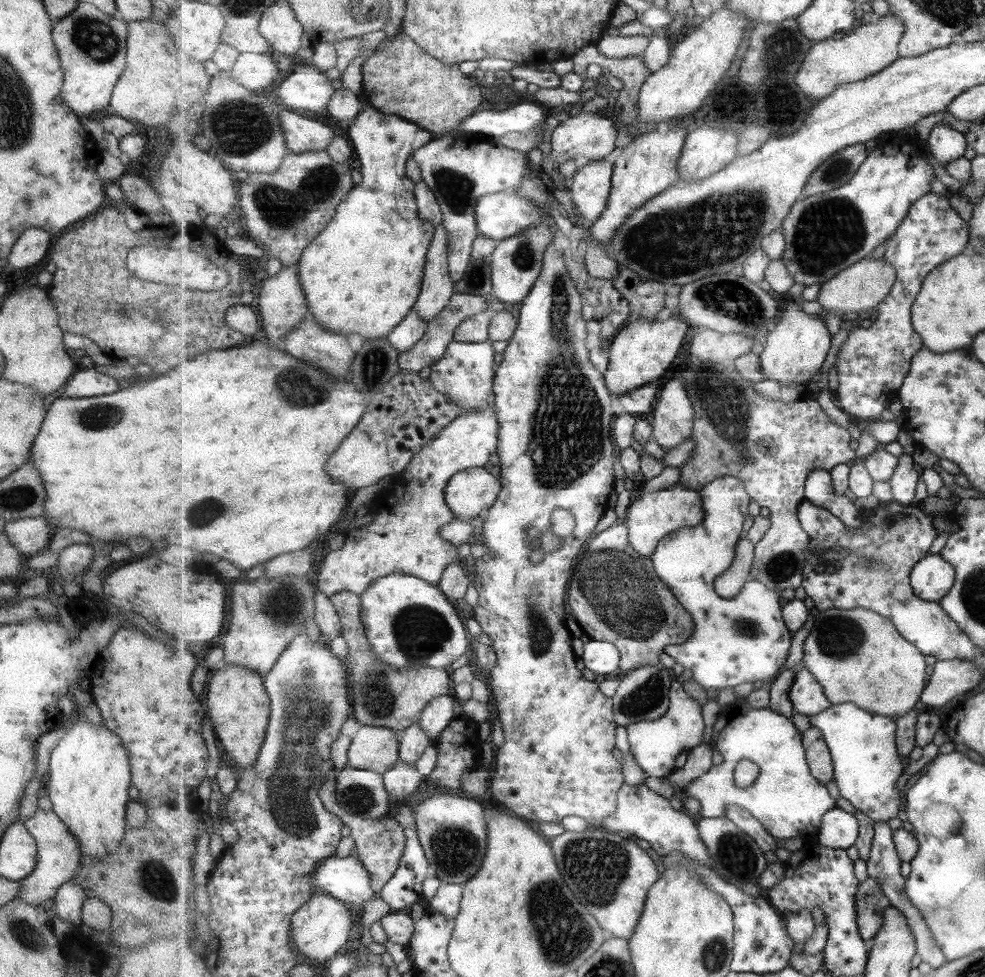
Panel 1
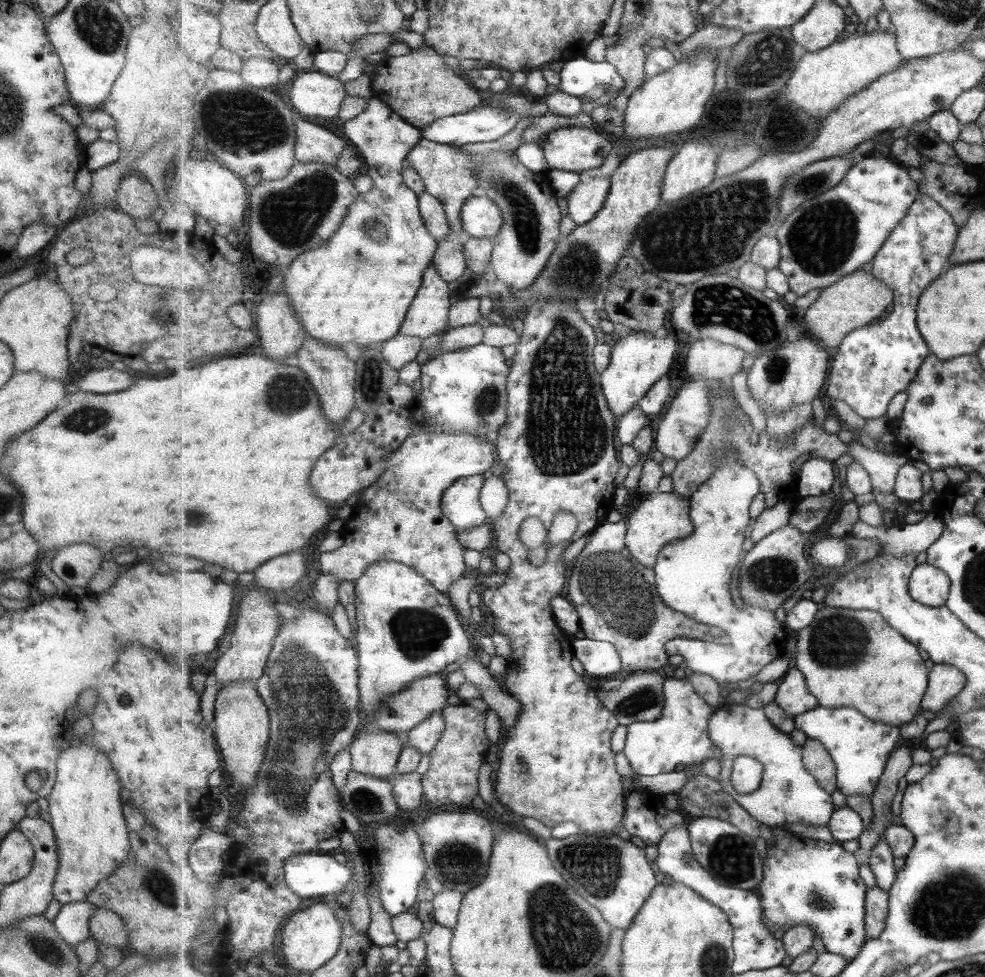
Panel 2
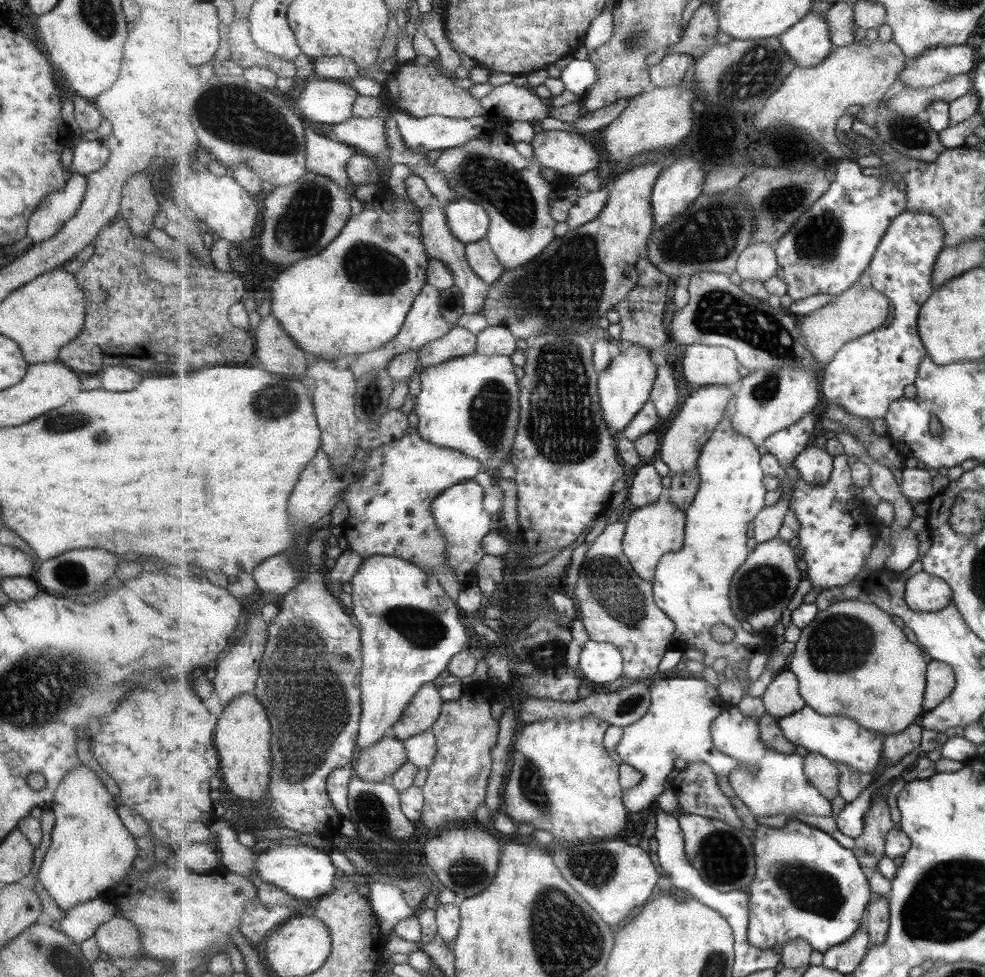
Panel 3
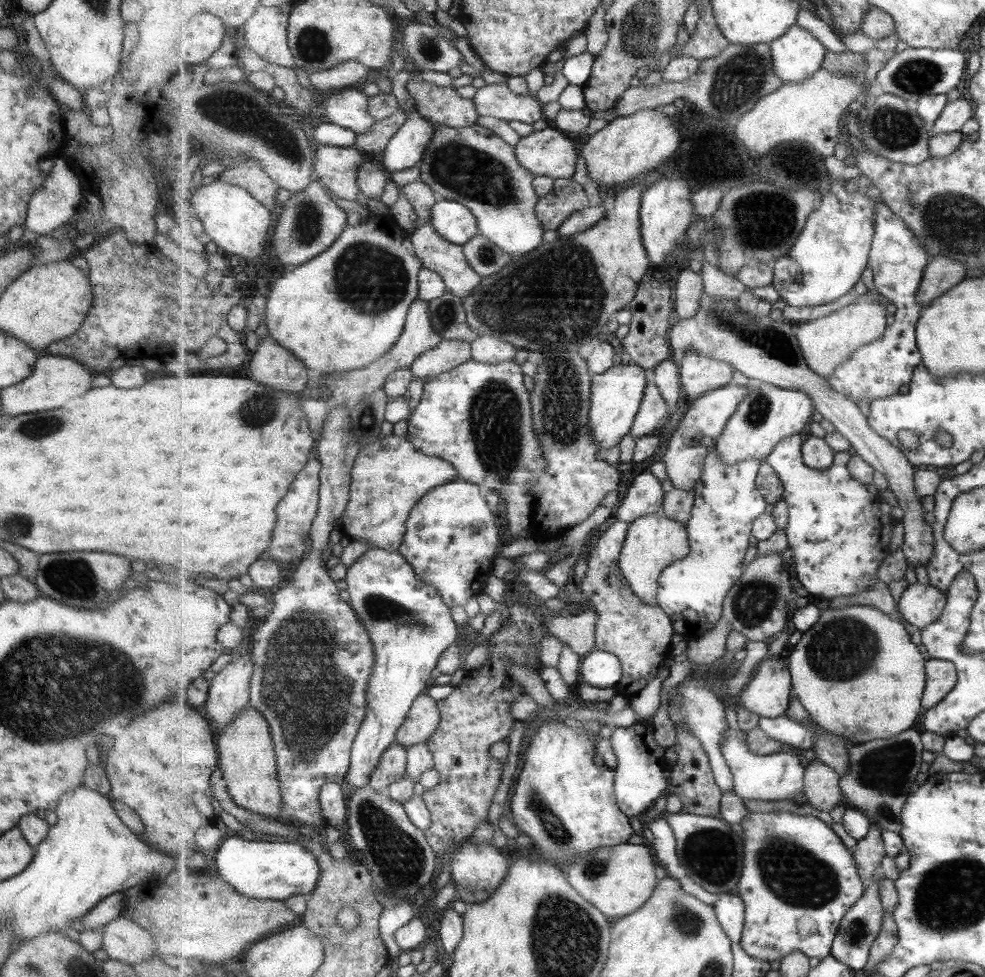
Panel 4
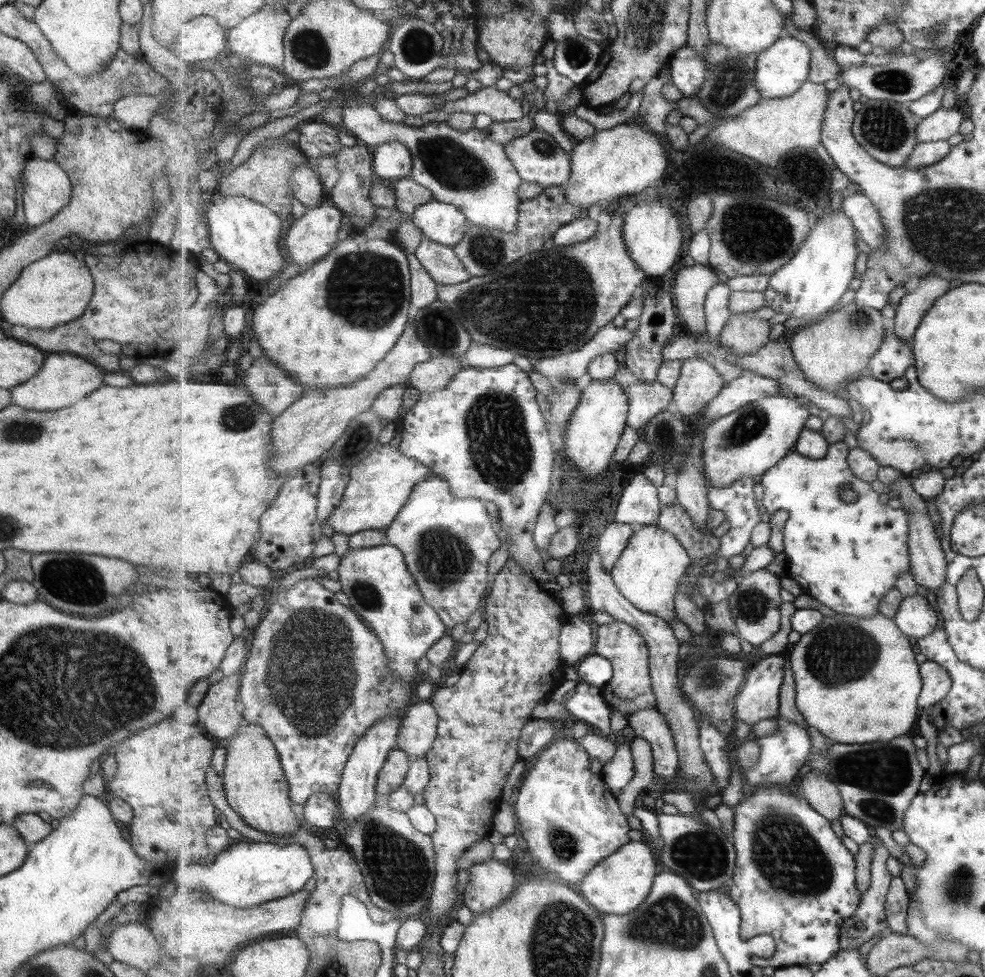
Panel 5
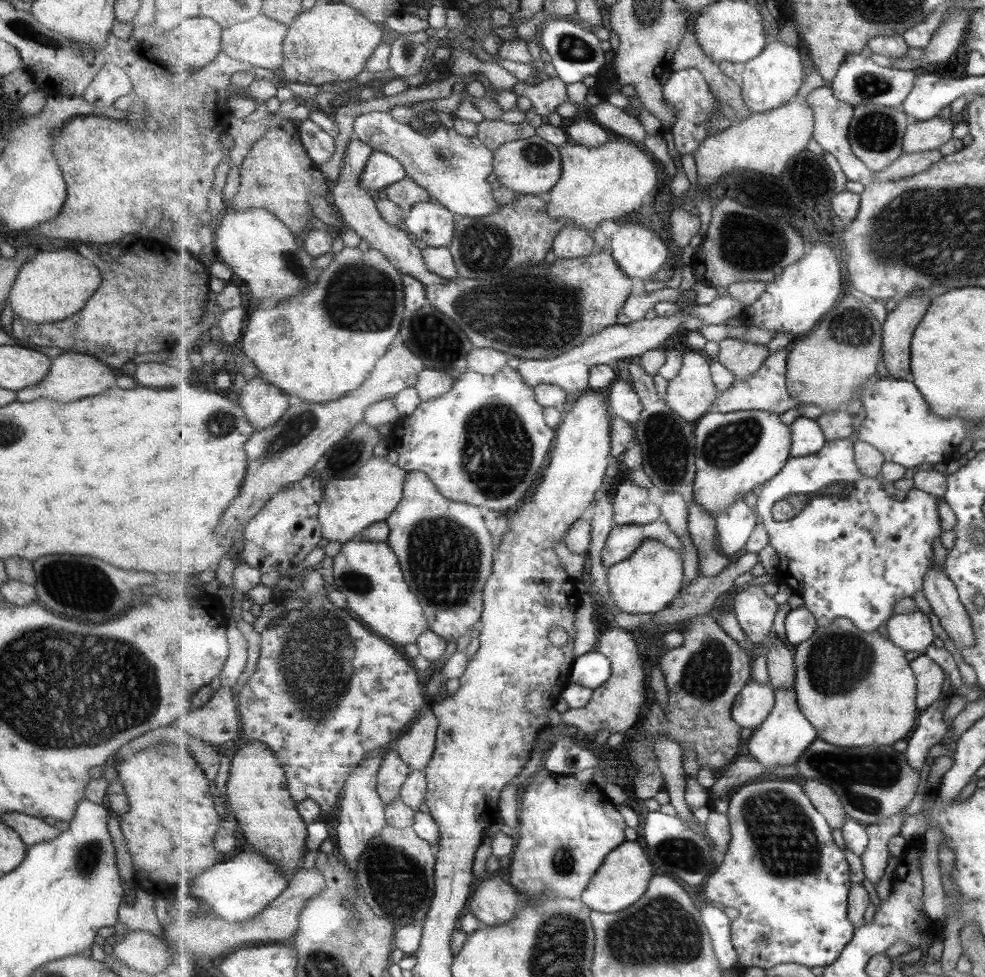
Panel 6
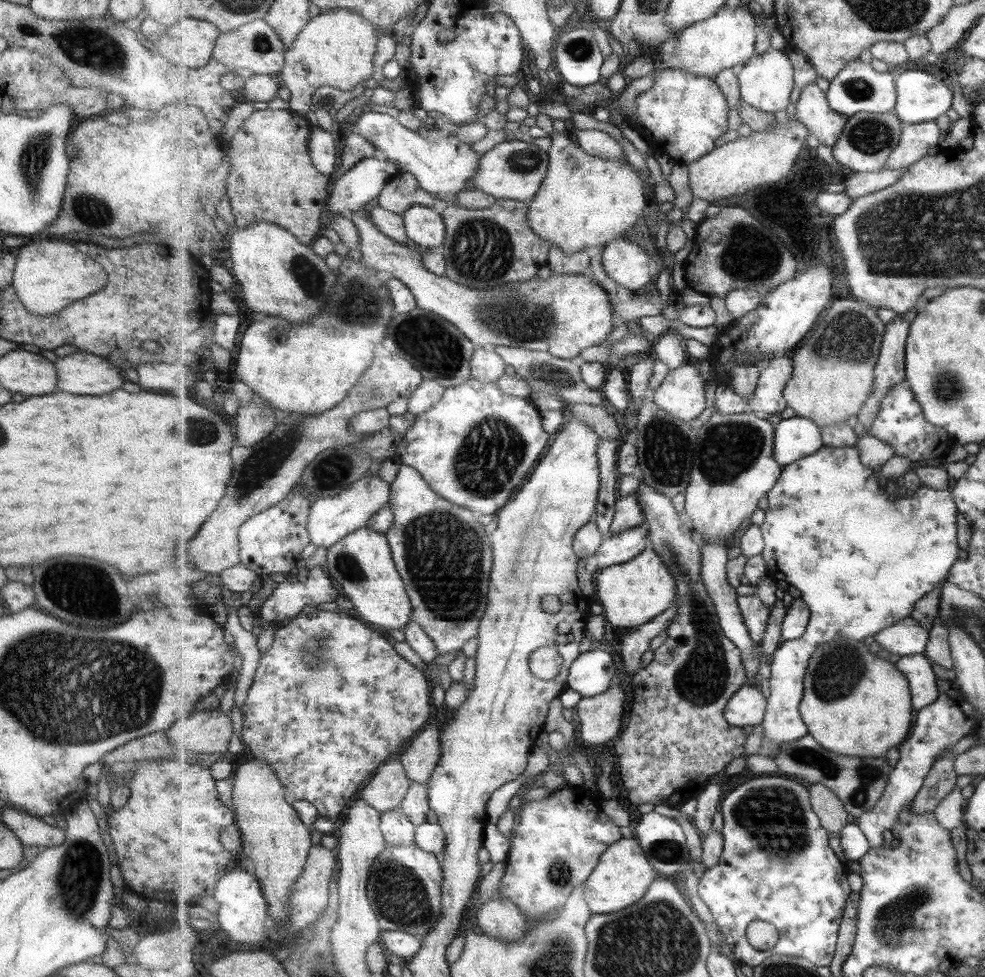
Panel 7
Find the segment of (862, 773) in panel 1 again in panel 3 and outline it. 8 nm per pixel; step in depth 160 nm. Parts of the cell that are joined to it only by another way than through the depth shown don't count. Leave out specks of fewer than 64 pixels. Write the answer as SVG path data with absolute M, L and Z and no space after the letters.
M805 706L805 709L795 714L780 718L778 725L783 729L789 742L803 746L809 753L823 754L833 762L841 761L848 764L859 772L871 773L880 763L886 735L865 730L856 720L848 716L825 716Z

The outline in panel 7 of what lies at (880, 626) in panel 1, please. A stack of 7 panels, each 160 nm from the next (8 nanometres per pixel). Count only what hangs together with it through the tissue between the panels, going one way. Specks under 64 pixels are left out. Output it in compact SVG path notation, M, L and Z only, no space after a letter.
M839 639L821 645L817 652L810 660L808 668L808 676L805 677L805 697L801 702L801 716L804 718L805 724L808 726L809 734L817 739L817 742L827 750L833 750L835 754L845 754L845 756L885 756L889 752L889 748L897 748L897 744L903 744L907 736L911 735L917 714L913 709L913 692L910 689L907 677L896 667L896 663L887 661L885 654L872 654L871 650L855 639Z

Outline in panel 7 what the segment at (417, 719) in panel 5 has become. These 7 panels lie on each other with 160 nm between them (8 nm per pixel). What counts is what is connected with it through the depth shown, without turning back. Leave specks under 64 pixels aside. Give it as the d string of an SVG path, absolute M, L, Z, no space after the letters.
M436 720L434 722L429 722L399 756L412 782L418 782L419 784L429 786L433 773L436 772L437 765L440 764L442 757L441 735L442 729L437 727Z

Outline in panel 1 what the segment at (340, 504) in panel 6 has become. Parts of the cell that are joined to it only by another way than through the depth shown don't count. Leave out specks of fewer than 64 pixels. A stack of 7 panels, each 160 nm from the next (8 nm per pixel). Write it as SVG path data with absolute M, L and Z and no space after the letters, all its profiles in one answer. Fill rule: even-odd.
M490 402L481 410L460 414L428 445L421 447L403 474L370 503L372 521L349 531L343 547L324 556L317 582L321 592L333 597L347 590L363 596L371 582L393 572L403 572L439 587L447 567L460 558L458 546L442 535L442 528L457 519L446 502L446 489L456 474L469 468L483 468L498 452L499 427L495 406ZM401 484L404 486L402 498ZM393 499L395 510L391 508Z

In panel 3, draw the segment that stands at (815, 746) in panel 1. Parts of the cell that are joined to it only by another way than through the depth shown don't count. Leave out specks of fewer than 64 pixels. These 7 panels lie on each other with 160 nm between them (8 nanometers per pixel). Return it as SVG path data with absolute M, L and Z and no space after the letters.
M818 752L808 753L804 769L810 782L830 801L840 796L840 770L832 759Z

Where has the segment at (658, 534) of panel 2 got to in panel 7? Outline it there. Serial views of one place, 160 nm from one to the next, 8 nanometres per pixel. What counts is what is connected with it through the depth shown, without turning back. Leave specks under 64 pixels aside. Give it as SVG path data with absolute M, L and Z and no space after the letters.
M649 546L633 561L603 569L597 576L596 594L604 608L605 619L613 627L630 630L647 625L673 607L678 596L677 580L657 551Z

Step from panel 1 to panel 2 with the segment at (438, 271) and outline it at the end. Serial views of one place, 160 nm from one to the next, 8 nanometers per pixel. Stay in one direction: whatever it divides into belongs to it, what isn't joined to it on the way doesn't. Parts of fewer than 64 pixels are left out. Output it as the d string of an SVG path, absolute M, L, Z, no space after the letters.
M433 262L426 270L424 285L419 289L400 333L425 340L448 330L453 305L451 296L449 282L441 278Z

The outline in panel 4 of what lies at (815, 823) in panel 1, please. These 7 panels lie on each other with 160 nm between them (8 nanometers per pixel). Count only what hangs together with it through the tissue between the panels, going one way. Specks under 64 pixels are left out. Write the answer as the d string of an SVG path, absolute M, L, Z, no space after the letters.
M742 732L741 738L737 738L734 735L729 736L725 743L722 742L722 749L726 759L730 760L730 766L732 772L735 774L736 785L734 786L734 792L742 799L755 799L755 800L793 800L796 796L805 796L804 794L804 774L806 773L807 763L805 763L803 757L804 751L801 750L801 754L797 751L777 751L768 756L752 756L744 747L744 736L746 733Z

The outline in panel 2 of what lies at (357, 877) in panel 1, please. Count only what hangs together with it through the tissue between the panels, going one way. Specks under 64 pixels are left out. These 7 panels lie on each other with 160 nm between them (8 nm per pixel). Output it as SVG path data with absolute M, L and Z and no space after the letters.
M333 853L301 854L284 864L284 882L301 898L326 896L331 899L354 878L353 869L339 864Z

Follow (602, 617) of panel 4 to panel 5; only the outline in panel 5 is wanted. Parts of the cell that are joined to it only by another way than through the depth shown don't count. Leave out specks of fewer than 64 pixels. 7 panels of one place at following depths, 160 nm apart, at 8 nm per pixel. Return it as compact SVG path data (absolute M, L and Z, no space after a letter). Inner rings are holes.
M612 522L607 525L604 533L600 534L597 548L601 553L603 568L609 574L613 572L621 555L628 548L631 538L636 533L637 527L621 522ZM616 620L612 624L597 627L594 654L608 658L614 666L609 684L602 687L605 703L611 704L612 712L619 712L626 719L643 709L657 708L657 698L652 685L649 647L637 628Z

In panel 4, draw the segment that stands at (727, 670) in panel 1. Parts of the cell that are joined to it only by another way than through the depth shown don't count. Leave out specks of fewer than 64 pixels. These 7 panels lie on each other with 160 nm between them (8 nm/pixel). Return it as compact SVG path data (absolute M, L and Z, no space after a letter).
M714 450L706 460L704 476L696 486L696 503L686 526L690 545L689 557L675 562L659 578L657 602L673 620L674 630L687 643L705 636L721 621L724 602L746 567L742 562L751 548L754 522L769 506L757 490L758 458L728 466Z

